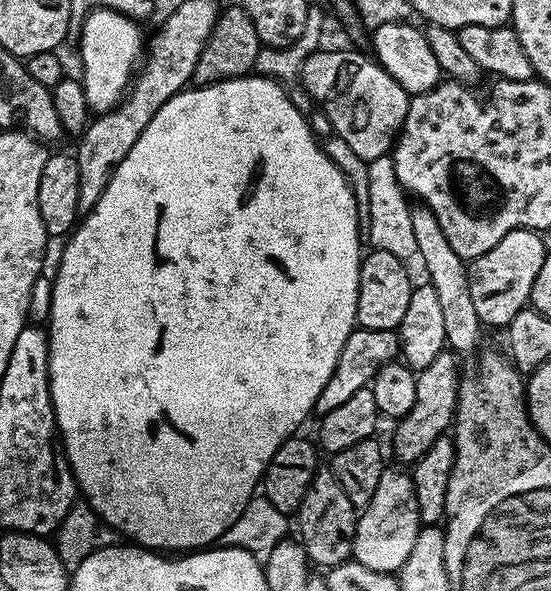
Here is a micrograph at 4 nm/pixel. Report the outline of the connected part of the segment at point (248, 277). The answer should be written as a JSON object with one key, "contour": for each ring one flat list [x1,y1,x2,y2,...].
{"contour":[[250,74,230,80,220,80,214,84,186,87,176,92,157,111,155,118,147,122,147,130,139,134,135,146,127,150,127,158,123,158,123,162,119,162,119,166,113,171,111,182,107,182,107,190,103,190,103,198,99,198,99,202,95,202,92,210,80,217,79,223,64,241,66,244,61,252,61,261,57,264,57,276,52,277,53,297,47,321,49,389,57,419,57,430,61,438,61,447,65,449,65,457,73,477,77,479,77,486,84,503,93,507,102,524,108,524,126,541,134,545,150,550,164,550,169,554,181,554,186,550,200,550,216,545,224,537,225,531,243,514,243,510,249,507,262,483,271,458,275,458,275,450,279,450,279,446,283,446,283,442,287,442,290,436,300,429,297,427,311,416,319,393,323,391,323,386,327,386,327,378,331,378,331,370,335,370,335,362,343,350,343,342,347,342,347,338,358,323,357,299,361,293,363,232,361,228,357,229,357,196,353,193,348,178,341,173,340,166,317,143,319,143,318,137,309,128,307,116,295,108,289,93,271,77]]}

